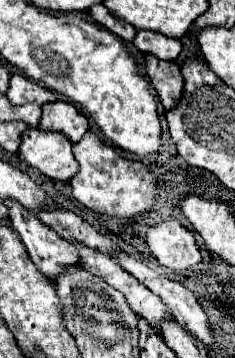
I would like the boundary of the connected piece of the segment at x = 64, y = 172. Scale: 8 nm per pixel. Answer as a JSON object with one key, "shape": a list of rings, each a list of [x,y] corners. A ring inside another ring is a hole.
{"shape":[[[26,128],[18,150],[20,158],[44,176],[68,182],[78,172],[78,162],[72,154],[72,142],[58,132],[44,132],[40,128]]]}

